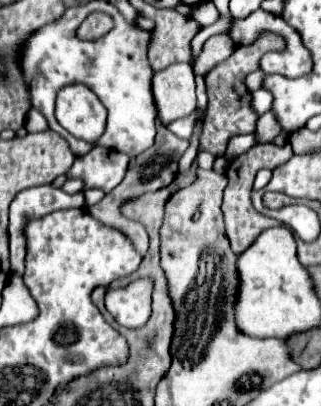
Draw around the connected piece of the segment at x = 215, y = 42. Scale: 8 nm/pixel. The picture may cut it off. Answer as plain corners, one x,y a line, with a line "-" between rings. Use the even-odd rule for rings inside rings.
225,34
214,35
205,42
205,46
201,48
197,62
193,64
195,74
207,74
211,68
215,68
219,62
223,62
227,56
231,56
231,52
235,50
235,44
231,42
231,38
227,38

